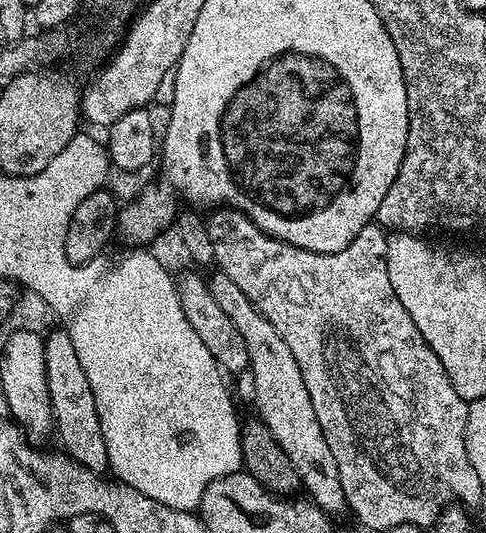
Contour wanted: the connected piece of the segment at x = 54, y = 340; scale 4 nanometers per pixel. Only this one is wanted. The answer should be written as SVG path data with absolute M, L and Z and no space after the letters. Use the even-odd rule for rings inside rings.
M65 328L46 333L44 340L47 388L51 396L55 438L57 434L58 440L61 441L60 449L75 459L80 466L95 472L98 476L104 475L109 470L107 444L103 440L103 428L99 424L95 396L91 393L91 384L79 364L75 344L71 344L71 336Z

